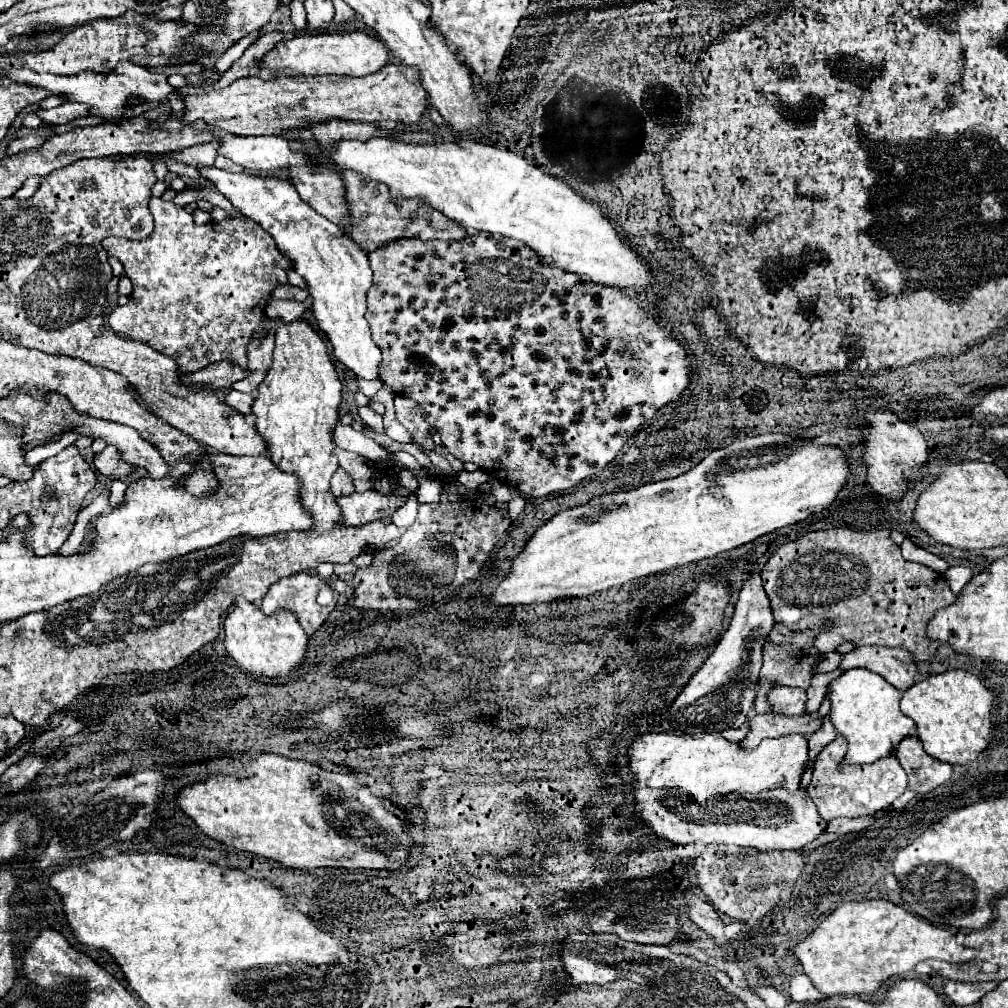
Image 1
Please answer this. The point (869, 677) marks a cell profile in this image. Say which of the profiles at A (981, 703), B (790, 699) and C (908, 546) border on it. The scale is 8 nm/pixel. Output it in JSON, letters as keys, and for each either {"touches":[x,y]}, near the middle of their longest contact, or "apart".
{"A":{"touches":[907,715]},"B":"apart","C":"apart"}

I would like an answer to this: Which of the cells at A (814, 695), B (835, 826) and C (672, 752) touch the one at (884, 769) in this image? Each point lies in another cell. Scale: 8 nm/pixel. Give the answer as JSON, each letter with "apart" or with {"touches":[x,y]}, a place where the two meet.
{"A":"apart","B":{"touches":[850,817]},"C":{"touches":[816,807]}}

